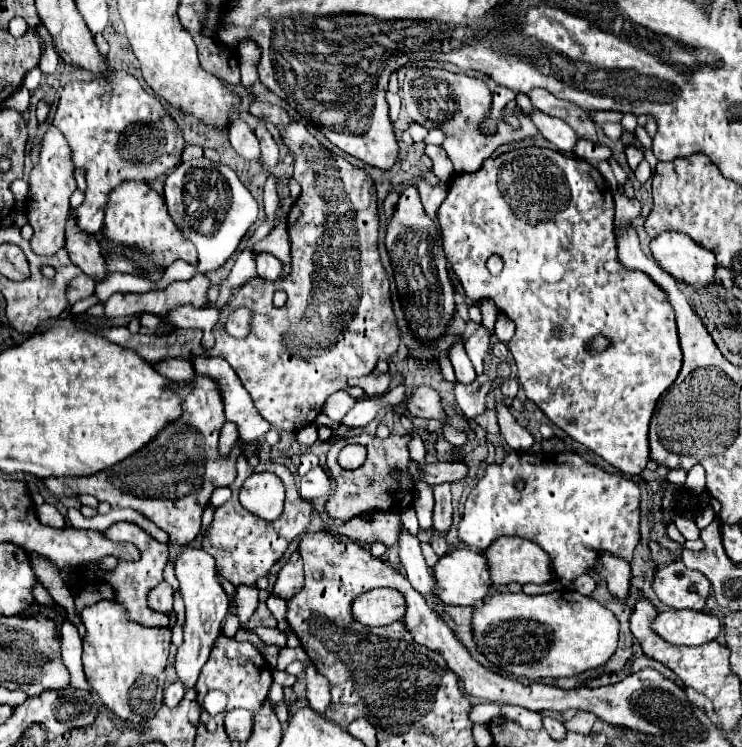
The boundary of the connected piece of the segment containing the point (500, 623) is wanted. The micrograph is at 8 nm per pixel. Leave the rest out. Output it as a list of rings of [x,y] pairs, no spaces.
[[[574,590],[528,596],[506,592],[490,596],[472,616],[474,636],[482,654],[506,674],[526,680],[570,678],[604,666],[618,646],[620,622],[600,602]]]

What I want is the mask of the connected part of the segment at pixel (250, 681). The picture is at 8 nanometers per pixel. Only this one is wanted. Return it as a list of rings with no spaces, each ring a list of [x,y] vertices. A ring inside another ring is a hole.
[[[220,634],[216,638],[216,644],[210,652],[208,662],[204,664],[204,668],[200,672],[196,690],[198,690],[198,702],[200,704],[202,704],[202,698],[208,690],[218,688],[218,690],[224,690],[228,694],[228,708],[226,710],[246,708],[246,710],[258,712],[262,702],[268,696],[270,684],[272,684],[272,668],[268,668],[264,656],[252,644],[238,642],[236,638],[228,638],[224,634]]]

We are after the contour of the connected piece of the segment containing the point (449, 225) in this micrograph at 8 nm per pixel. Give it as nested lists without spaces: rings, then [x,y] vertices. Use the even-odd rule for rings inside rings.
[[[526,148],[526,150],[510,150],[498,158],[488,158],[484,162],[484,168],[480,172],[472,174],[454,174],[448,184],[448,194],[438,208],[438,226],[444,240],[444,252],[448,258],[450,270],[458,276],[464,294],[472,302],[482,302],[484,298],[492,300],[498,308],[498,312],[506,314],[514,324],[516,332],[512,340],[508,342],[508,348],[514,356],[514,362],[518,366],[518,378],[520,384],[528,396],[558,428],[562,428],[570,438],[584,444],[598,456],[602,456],[606,462],[610,462],[620,472],[634,476],[640,474],[646,468],[648,462],[648,422],[652,416],[652,410],[656,406],[656,400],[660,394],[676,380],[680,366],[682,366],[682,350],[678,342],[676,332],[676,318],[672,312],[672,304],[668,304],[668,294],[644,272],[640,270],[628,270],[620,266],[618,250],[616,250],[616,236],[614,236],[614,200],[610,184],[604,180],[604,176],[596,170],[596,166],[580,160],[580,158],[568,158],[560,152],[554,152],[550,148]],[[498,254],[504,260],[504,270],[498,276],[492,276],[486,268],[486,260]],[[594,336],[606,336],[610,340],[606,350],[588,350],[588,344]]]

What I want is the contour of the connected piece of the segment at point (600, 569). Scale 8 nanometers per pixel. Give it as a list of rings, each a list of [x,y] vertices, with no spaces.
[[[602,552],[600,560],[596,562],[594,572],[606,580],[608,590],[614,596],[626,598],[626,594],[628,594],[628,580],[630,580],[630,564],[626,560],[620,560],[618,556]]]

